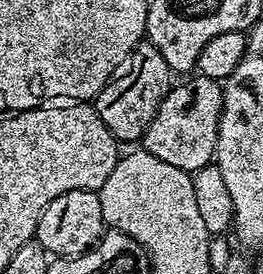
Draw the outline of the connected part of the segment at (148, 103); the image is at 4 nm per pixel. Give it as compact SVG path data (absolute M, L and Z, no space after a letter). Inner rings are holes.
M148 40L141 41L133 49L133 55L120 73L97 93L95 109L99 120L107 124L107 128L113 133L118 143L136 143L145 135L147 124L155 120L155 112L159 104L163 104L174 82L175 75L170 70L167 60L159 56L159 48L152 46Z

